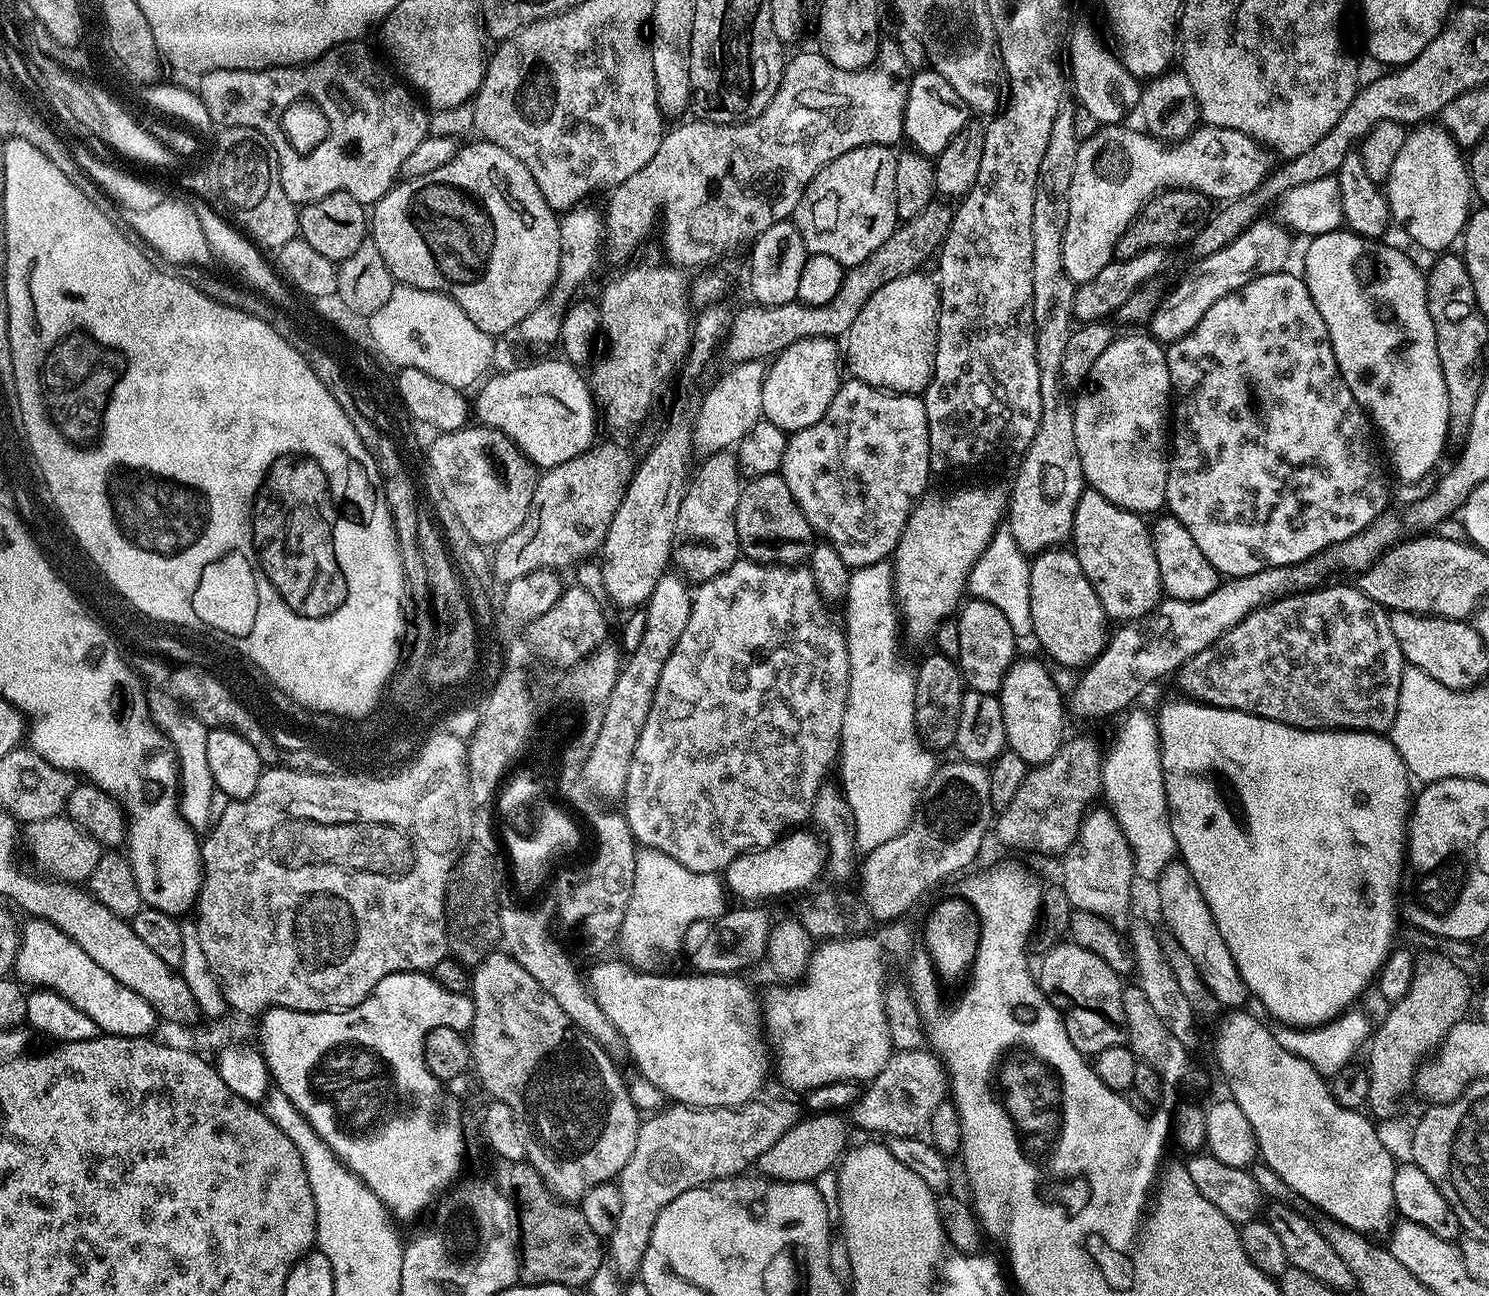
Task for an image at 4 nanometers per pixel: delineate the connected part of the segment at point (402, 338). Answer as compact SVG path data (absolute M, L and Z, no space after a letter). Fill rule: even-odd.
M405 284L393 287L386 306L382 306L382 310L367 317L366 324L377 350L390 363L396 364L397 369L422 370L422 374L430 374L430 378L438 378L438 382L446 382L446 386L454 386L461 390L468 390L472 383L475 385L489 371L487 368L491 366L492 359L496 356L497 341L482 330L478 330L478 326L474 326L474 322L466 318L466 310L462 310L458 302L440 292L418 290Z

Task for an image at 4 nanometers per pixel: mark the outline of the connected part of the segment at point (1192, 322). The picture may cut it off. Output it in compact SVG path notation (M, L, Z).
M1258 218L1222 250L1199 257L1195 261L1197 264L1164 297L1159 297L1150 317L1151 335L1157 341L1181 340L1190 330L1194 330L1194 326L1198 326L1198 322L1202 322L1202 314L1206 314L1206 310L1210 310L1218 298L1226 298L1226 294L1246 286L1246 282L1254 278L1282 272L1289 267L1288 255L1292 252L1293 239L1289 229L1279 222L1264 219Z

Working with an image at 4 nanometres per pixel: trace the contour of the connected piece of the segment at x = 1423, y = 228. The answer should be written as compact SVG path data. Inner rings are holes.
M1434 124L1417 125L1405 135L1401 153L1394 160L1390 178L1386 181L1389 215L1406 230L1414 243L1431 254L1447 251L1451 243L1461 237L1472 209L1470 200L1473 189L1469 169L1460 153L1458 144L1442 127Z

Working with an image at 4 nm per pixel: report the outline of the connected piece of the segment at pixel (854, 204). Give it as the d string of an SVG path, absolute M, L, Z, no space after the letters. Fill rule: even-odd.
M887 144L850 150L822 166L798 202L794 222L813 256L826 254L846 270L870 258L898 226L894 202L897 153Z

